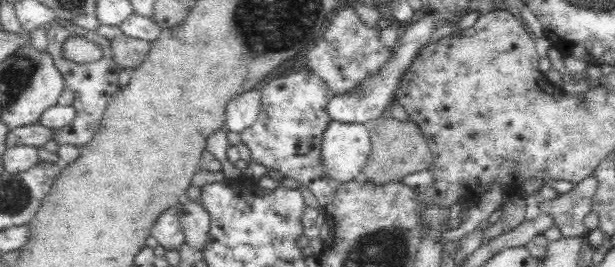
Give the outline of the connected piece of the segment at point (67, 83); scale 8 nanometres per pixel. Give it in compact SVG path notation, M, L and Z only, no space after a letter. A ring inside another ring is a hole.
M55 22L54 24L51 24L51 28L47 31L46 39L48 42L47 52L51 55L56 69L62 76L63 87L72 92L73 103L71 106L75 111L75 116L72 118L72 121L69 121L62 127L53 129L52 139L59 145L67 144L82 147L92 141L92 137L94 137L96 130L104 117L108 102L116 91L121 88L118 74L122 67L113 60L111 40L98 34L96 30L90 31L80 25L72 23L62 26ZM71 35L86 36L88 40L101 45L104 57L102 57L99 63L85 65L73 64L67 59L64 59L64 57L62 57L62 52L60 51L60 46L62 45L62 42Z

